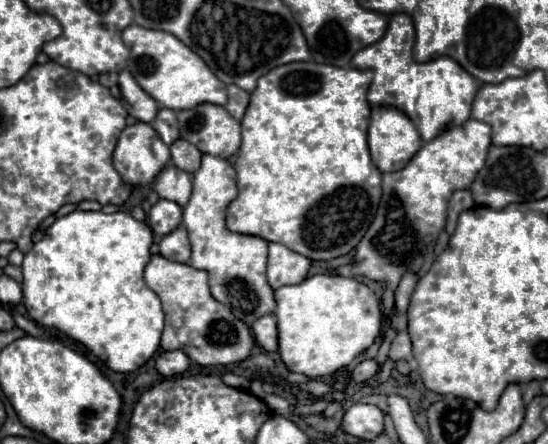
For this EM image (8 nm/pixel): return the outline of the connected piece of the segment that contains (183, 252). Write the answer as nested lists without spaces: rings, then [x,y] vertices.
[[[176,227],[172,233],[164,235],[158,247],[160,247],[160,255],[172,261],[188,263],[190,259],[190,241],[188,241],[188,233],[184,227]]]

